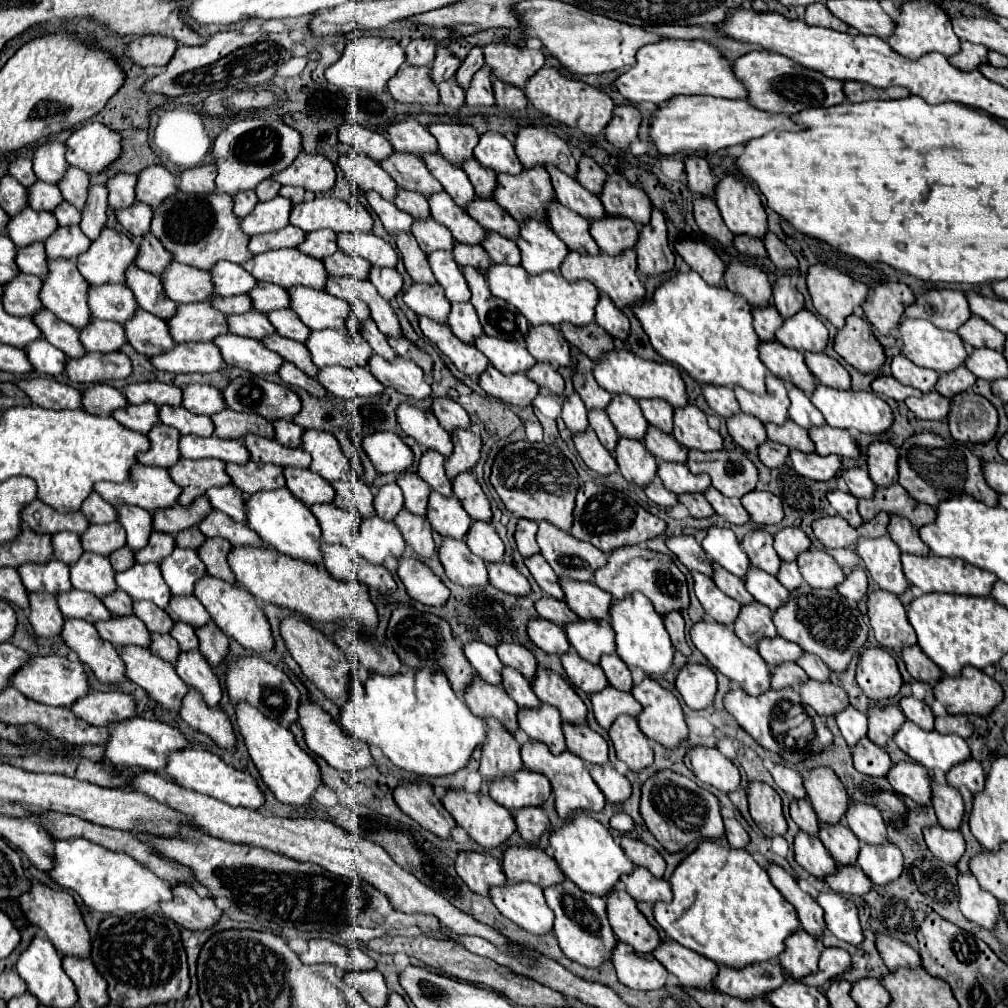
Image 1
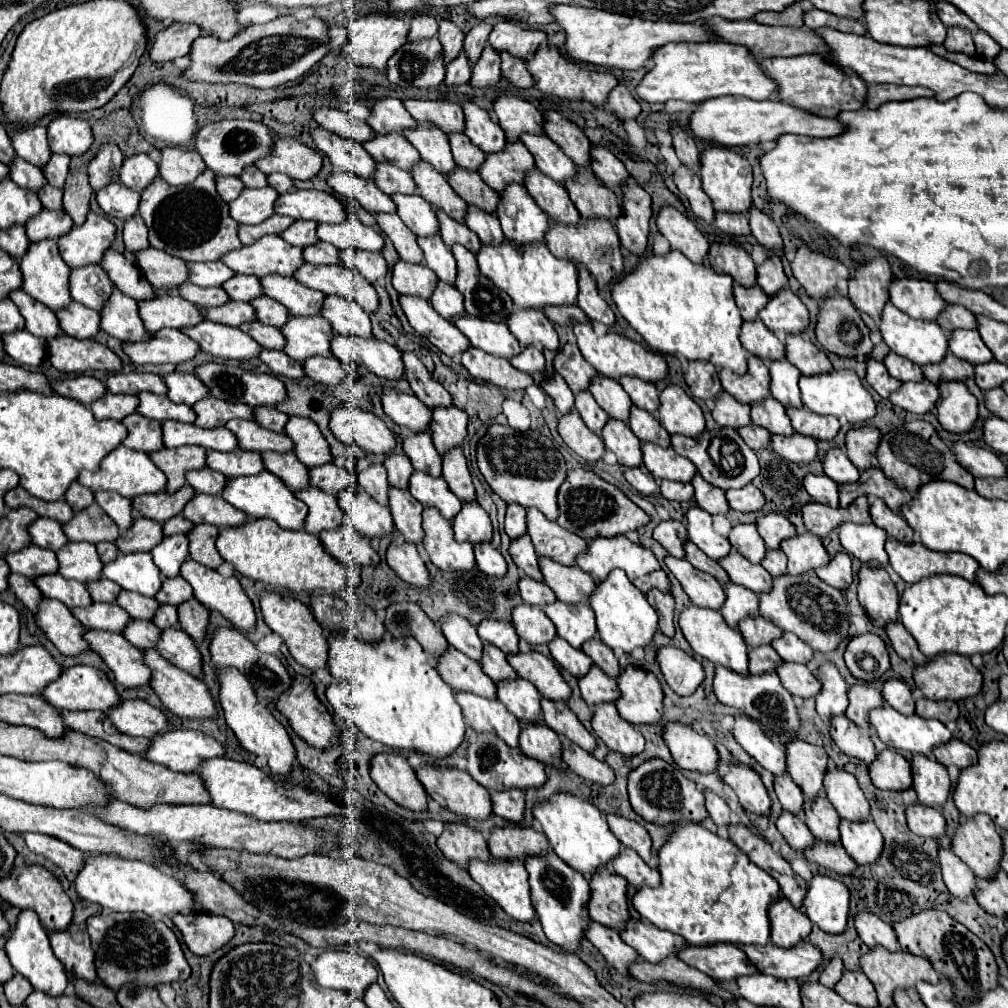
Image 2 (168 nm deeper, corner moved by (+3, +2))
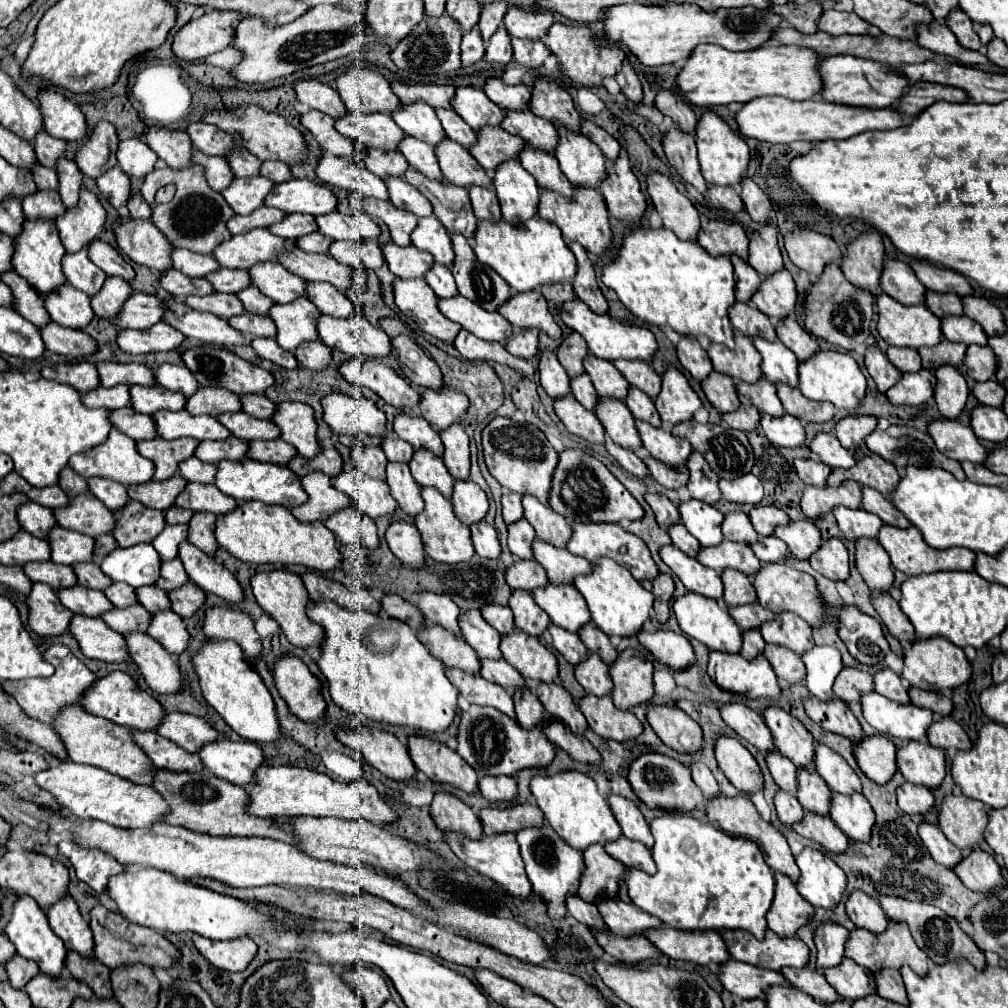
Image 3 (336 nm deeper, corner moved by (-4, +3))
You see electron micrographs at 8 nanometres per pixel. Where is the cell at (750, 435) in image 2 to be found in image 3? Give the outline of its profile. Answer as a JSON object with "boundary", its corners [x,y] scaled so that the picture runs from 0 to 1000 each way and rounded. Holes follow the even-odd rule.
{"boundary":[[[735,402],[733,408],[727,410],[715,410],[715,416],[733,428],[747,428],[753,422],[753,408],[745,402]]]}

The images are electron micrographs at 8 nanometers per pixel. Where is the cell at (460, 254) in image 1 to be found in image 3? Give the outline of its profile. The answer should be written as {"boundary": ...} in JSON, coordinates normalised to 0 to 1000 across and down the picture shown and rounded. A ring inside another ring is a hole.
{"boundary":[[[404,168],[402,180],[414,186],[430,203],[432,215],[441,223],[445,233],[459,233],[463,237],[469,235],[473,225],[473,215],[469,213],[465,189],[453,184],[447,184],[445,180],[432,180],[424,178],[420,172],[412,168]]]}

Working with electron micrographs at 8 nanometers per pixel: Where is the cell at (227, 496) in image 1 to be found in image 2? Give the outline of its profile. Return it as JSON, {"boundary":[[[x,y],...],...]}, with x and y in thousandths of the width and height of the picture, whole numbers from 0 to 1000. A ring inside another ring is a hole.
{"boundary":[[[206,464],[190,466],[188,470],[185,470],[185,476],[194,488],[208,490],[208,492],[218,492],[224,482],[224,474],[218,468],[212,468]]]}

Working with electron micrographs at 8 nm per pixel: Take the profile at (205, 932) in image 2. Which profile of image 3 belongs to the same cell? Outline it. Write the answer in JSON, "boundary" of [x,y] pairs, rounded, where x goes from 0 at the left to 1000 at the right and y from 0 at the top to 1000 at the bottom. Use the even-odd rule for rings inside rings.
{"boundary":[[[191,928],[191,934],[197,945],[209,957],[221,963],[229,963],[229,965],[245,961],[255,945],[255,938],[247,930],[239,930],[231,934],[209,934],[205,930]]]}

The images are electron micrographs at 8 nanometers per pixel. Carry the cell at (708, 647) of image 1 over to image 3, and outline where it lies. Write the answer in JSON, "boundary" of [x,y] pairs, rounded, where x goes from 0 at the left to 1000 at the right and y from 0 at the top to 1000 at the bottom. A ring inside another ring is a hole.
{"boundary":[[[684,586],[684,588],[680,588],[668,596],[668,608],[670,608],[674,622],[680,630],[695,636],[703,644],[717,646],[717,648],[733,648],[735,624],[729,620],[725,610],[721,608],[721,604],[713,602],[713,598],[709,594],[703,594],[703,592],[697,592],[693,588]]]}

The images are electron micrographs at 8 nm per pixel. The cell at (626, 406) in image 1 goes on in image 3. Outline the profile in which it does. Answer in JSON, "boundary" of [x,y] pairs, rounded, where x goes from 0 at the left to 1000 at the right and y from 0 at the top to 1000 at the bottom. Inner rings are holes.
{"boundary":[[[582,352],[578,358],[580,368],[584,370],[592,390],[596,394],[610,394],[610,396],[620,396],[624,388],[624,380],[618,376],[618,372],[610,366],[606,358],[598,358],[596,354]]]}

